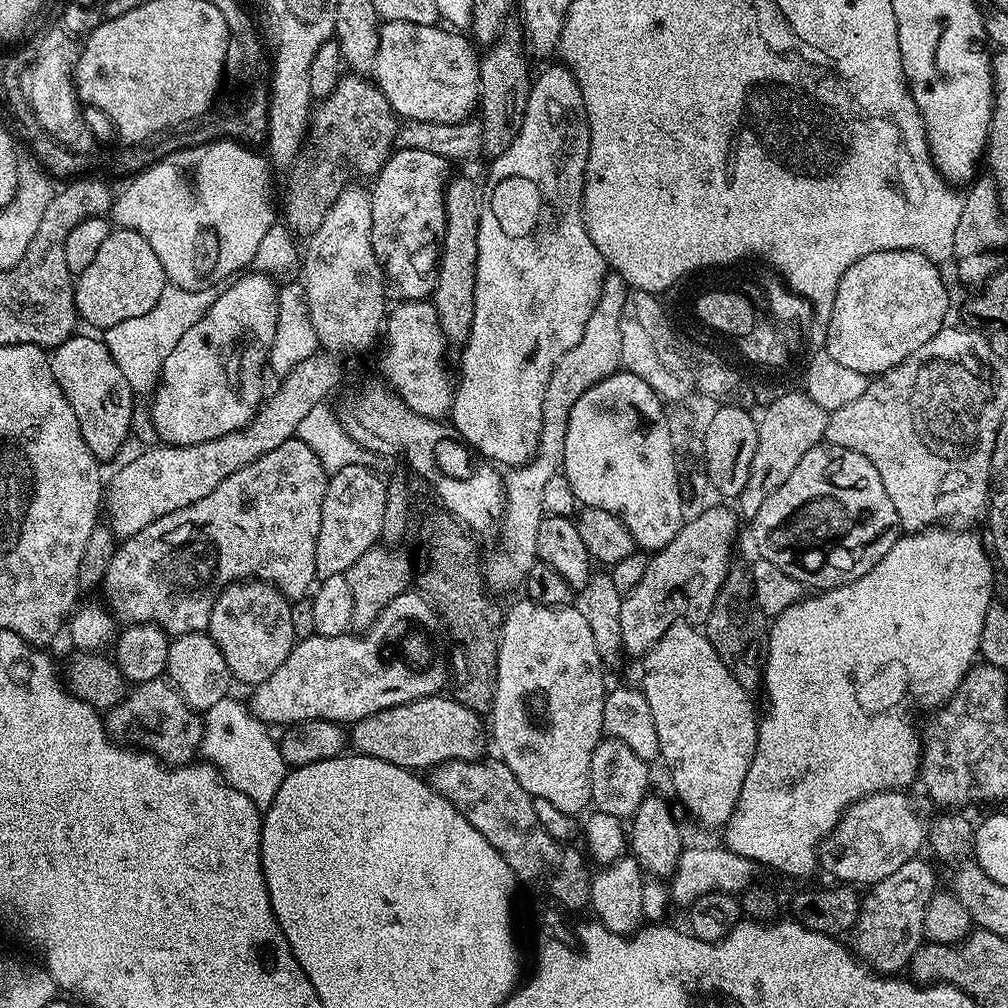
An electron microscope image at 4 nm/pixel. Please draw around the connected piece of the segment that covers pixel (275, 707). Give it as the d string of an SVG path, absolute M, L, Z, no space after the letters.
M409 590L398 594L398 598L378 614L376 621L359 634L303 637L292 647L286 662L282 662L266 682L251 689L250 711L269 726L291 726L306 720L335 720L341 726L351 726L370 714L378 714L378 710L390 710L394 706L443 693L449 680L450 640L444 622L427 596Z

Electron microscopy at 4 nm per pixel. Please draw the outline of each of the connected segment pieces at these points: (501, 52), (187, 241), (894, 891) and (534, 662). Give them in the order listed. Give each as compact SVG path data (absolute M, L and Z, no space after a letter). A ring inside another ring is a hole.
M505 27L500 39L485 51L488 53L480 56L478 116L482 126L484 150L492 158L502 155L519 134L526 110L526 98L532 89L534 76L534 72L528 69L529 57L522 47L521 29L512 27Z
M217 140L207 145L207 157L203 159L197 176L196 195L186 192L187 185L172 168L162 163L153 164L127 181L128 189L115 197L111 219L116 219L119 227L142 234L142 238L150 242L154 254L158 254L158 262L162 262L164 273L168 275L169 285L188 291L223 285L253 263L262 238L274 223L272 204L268 201L272 196L273 169L269 161L256 152L259 151L234 140ZM209 223L216 232L220 232L220 261L216 268L201 273L198 270L196 231L200 224Z
M924 858L906 862L882 882L871 885L869 893L861 899L858 918L850 933L853 952L873 971L883 975L901 973L924 942L926 906L937 890L936 874Z
M521 598L505 611L496 663L496 693L490 713L491 743L494 748L496 744L499 759L510 766L529 796L546 798L546 802L574 817L579 817L580 811L592 803L590 758L605 735L603 670L598 646L594 646L594 634L575 606L538 604Z

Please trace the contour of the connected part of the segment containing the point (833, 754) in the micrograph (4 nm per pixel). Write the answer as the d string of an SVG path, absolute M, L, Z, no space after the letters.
M960 526L924 528L921 532L901 535L900 540L890 546L886 558L882 558L878 566L862 574L862 578L843 584L841 588L817 591L790 606L771 621L768 630L768 656L764 660L762 681L763 691L768 691L768 717L765 720L763 717L756 729L754 758L750 762L750 770L746 770L746 782L742 782L742 794L738 794L734 812L730 814L722 829L723 847L751 860L757 866L769 864L776 872L790 876L808 876L812 871L817 871L820 841L831 832L840 816L854 801L875 792L904 790L907 789L907 784L917 783L920 775L922 736L918 731L918 724L916 728L916 715L919 712L928 714L943 708L977 659L982 622L986 622L986 610L994 602L992 587L996 584L996 576L992 573L992 564L994 568L994 560L985 541L983 544L972 530L965 530Z

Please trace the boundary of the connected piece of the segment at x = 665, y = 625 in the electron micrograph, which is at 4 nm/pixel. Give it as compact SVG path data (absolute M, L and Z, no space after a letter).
M716 502L713 508L708 508L705 512L700 512L696 517L689 519L680 528L678 534L674 534L674 538L666 547L660 549L649 559L646 566L646 574L642 574L638 586L634 586L634 590L630 590L624 596L622 602L622 649L636 658L643 657L645 652L650 651L658 642L658 638L662 638L662 634L666 634L666 630L670 630L670 626L677 623L678 618L681 621L703 625L710 614L710 606L714 606L714 598L718 598L718 590L722 586L724 579L728 577L732 560L732 543L736 540L736 520L738 516L735 511L732 512L727 508L727 503Z

